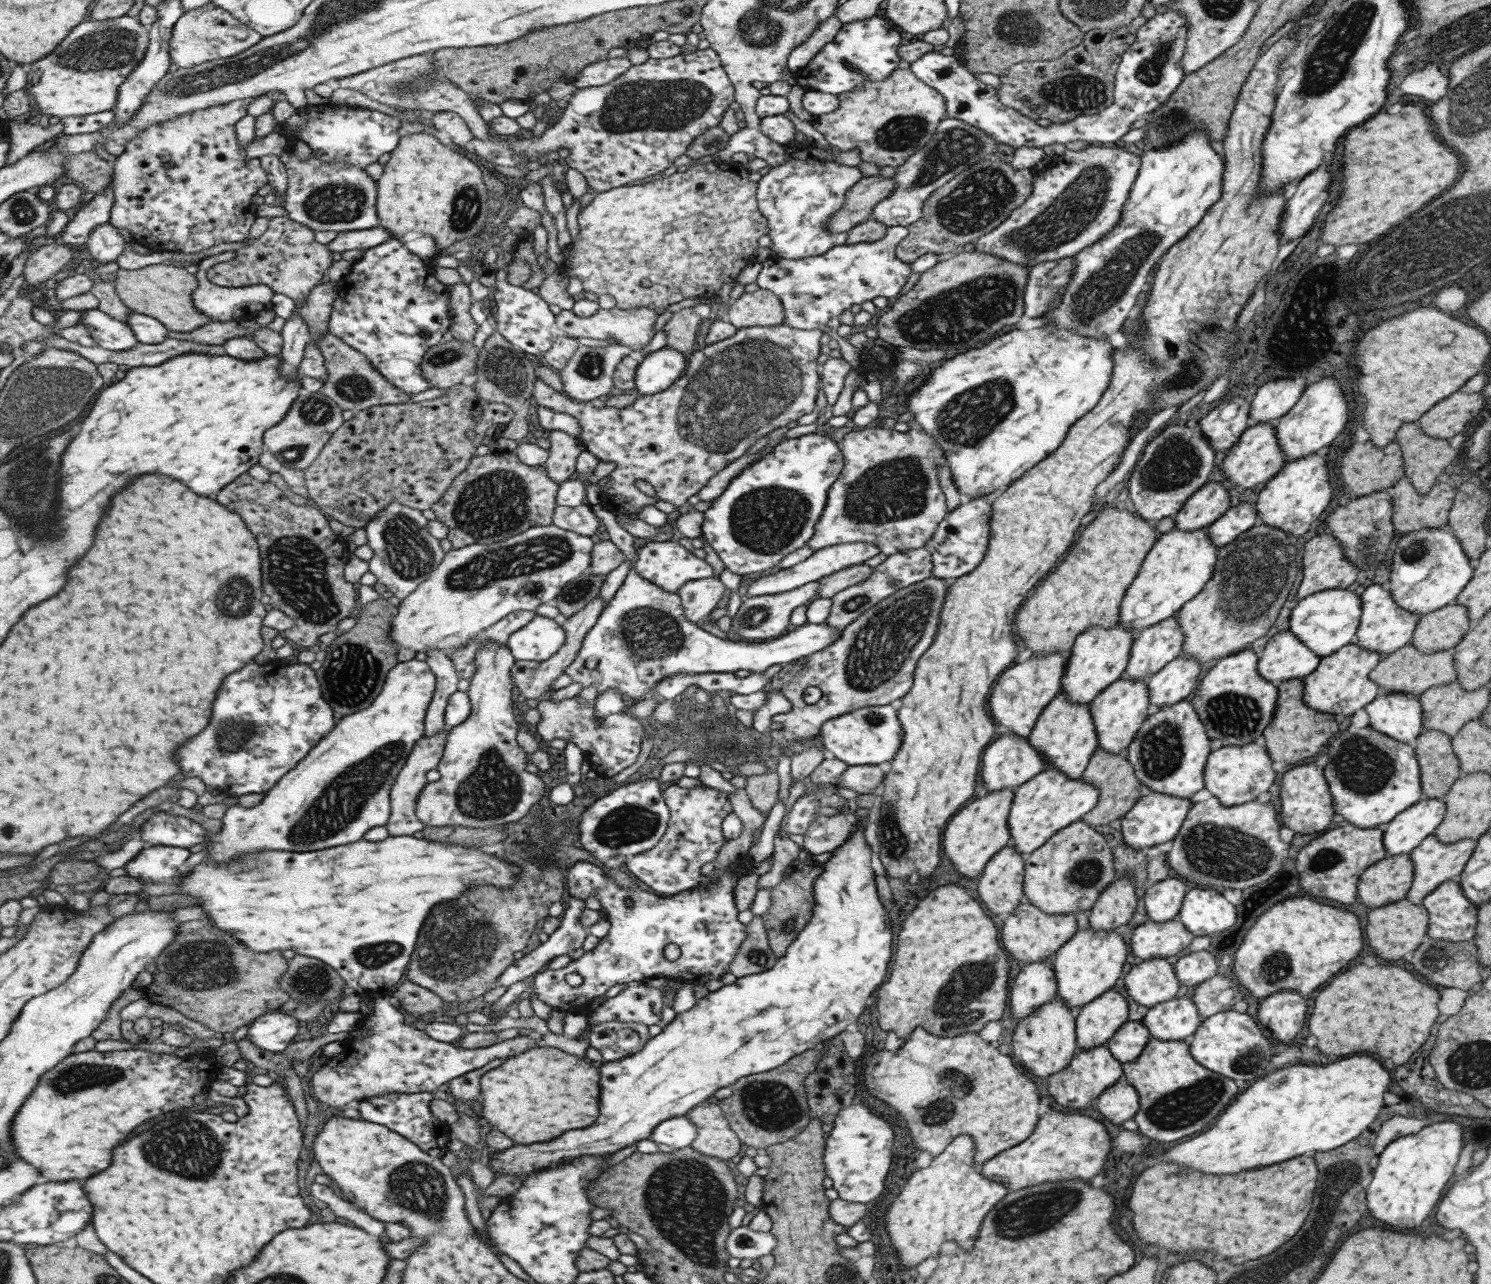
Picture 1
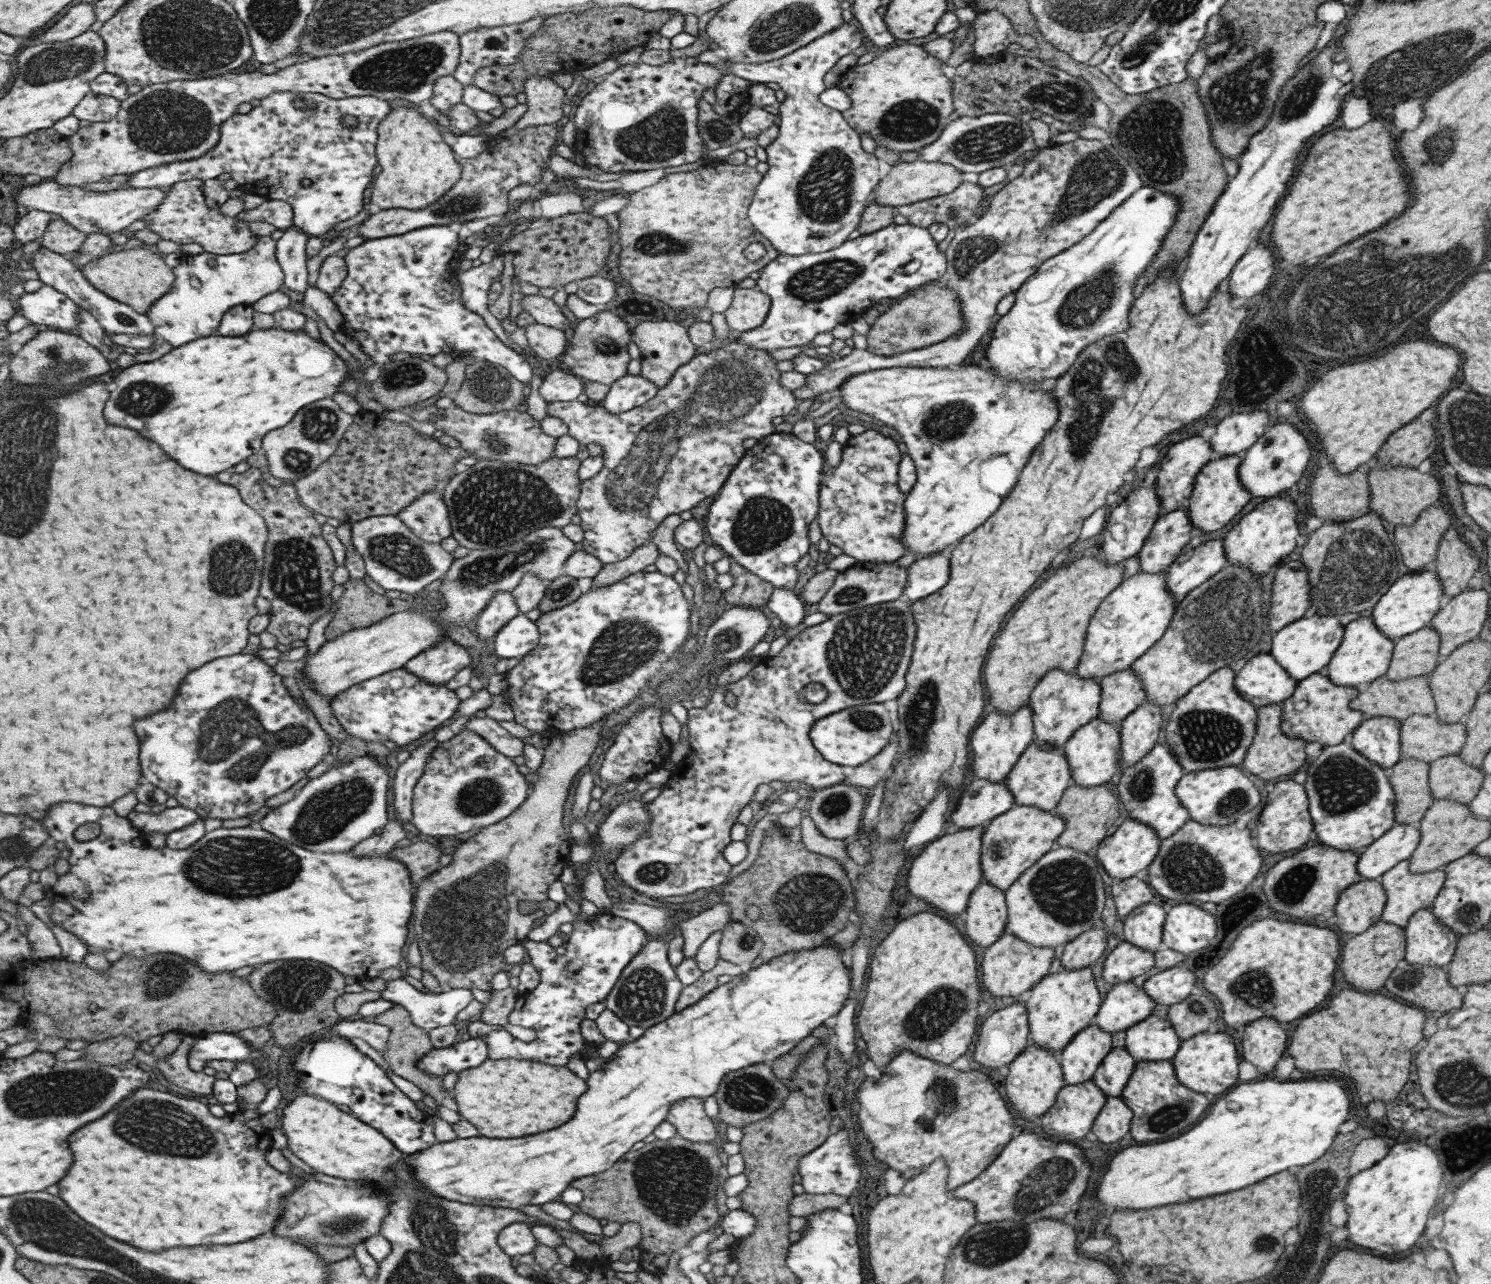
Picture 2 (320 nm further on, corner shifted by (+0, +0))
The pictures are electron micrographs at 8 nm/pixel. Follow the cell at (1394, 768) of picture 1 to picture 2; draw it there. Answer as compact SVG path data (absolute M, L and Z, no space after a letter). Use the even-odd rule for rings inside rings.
M1344 743L1324 747L1307 770L1303 786L1318 844L1335 850L1358 850L1377 840L1394 824L1394 792L1387 770Z

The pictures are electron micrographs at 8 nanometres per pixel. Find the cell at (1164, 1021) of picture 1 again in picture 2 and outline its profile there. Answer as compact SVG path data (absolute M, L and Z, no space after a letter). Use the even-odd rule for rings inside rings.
M1149 1015L1124 1031L1124 1049L1136 1061L1170 1060L1181 1044L1170 1022L1155 1015Z

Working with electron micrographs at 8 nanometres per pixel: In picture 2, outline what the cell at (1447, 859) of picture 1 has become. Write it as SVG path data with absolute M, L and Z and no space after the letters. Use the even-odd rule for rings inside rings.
M1408 859L1398 862L1393 868L1379 877L1380 885L1383 887L1386 901L1380 914L1380 920L1400 926L1403 928L1409 917L1421 908L1429 907L1437 891L1444 881L1444 871L1441 868L1429 872L1415 874L1408 870Z

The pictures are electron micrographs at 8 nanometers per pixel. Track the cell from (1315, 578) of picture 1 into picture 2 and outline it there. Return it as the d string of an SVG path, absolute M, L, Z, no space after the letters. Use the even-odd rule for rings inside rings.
M1285 559L1274 570L1269 597L1268 629L1275 633L1303 617L1310 605L1307 569L1301 560Z

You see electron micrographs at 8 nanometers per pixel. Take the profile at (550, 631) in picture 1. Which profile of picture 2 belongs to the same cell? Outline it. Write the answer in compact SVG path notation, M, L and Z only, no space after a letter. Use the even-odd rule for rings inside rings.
M518 613L493 638L493 647L499 659L518 658L536 649L539 642L540 632L536 623Z

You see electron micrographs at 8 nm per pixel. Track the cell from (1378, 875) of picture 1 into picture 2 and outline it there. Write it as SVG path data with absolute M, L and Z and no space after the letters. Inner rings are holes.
M1360 879L1337 897L1333 919L1339 932L1361 934L1380 920L1386 896L1378 879Z

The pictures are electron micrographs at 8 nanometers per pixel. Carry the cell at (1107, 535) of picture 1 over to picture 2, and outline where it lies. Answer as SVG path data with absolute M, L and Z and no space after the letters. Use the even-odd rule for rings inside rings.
M1090 544L1078 550L1068 562L1062 564L1060 569L1049 578L1041 581L1041 585L1027 594L1027 597L1017 604L1013 614L1007 618L989 647L986 659L981 670L981 683L984 687L987 704L1002 714L1011 714L1018 708L1028 704L1030 692L1037 681L1045 676L1046 672L1058 668L1064 672L1074 672L1078 658L1085 646L1087 625L1100 602L1117 585L1125 579L1123 574L1124 562L1115 565L1103 565L1096 558L1096 547Z

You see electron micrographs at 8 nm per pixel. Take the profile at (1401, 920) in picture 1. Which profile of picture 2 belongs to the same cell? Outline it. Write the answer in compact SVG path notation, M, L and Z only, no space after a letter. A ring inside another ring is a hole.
M1379 920L1361 934L1349 938L1340 949L1339 970L1353 988L1357 990L1378 990L1387 981L1389 973L1404 958L1404 930L1400 926Z

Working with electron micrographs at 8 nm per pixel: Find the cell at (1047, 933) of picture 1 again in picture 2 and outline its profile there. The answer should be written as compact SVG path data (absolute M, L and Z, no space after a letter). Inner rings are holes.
M1004 932L993 944L987 946L981 958L981 964L979 964L981 986L993 997L1018 996L1030 990L1034 984L1045 977L1053 958L1053 948L1050 946L1031 946L1021 942L1012 934Z

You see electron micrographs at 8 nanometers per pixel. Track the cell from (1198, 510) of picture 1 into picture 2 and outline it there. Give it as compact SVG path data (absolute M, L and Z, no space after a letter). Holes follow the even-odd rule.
M1187 508L1159 515L1137 554L1141 573L1165 572L1191 538Z

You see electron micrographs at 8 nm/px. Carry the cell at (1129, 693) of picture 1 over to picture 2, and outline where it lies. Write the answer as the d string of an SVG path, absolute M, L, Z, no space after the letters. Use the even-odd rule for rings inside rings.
M1093 718L1078 728L1062 746L1065 760L1068 762L1072 785L1089 788L1106 783L1120 770L1120 731L1118 725Z

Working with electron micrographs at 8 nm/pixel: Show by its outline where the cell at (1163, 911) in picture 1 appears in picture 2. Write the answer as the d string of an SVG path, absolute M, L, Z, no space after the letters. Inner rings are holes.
M1154 899L1134 908L1123 919L1122 940L1147 952L1155 952L1162 943L1162 924L1165 918L1165 910L1161 907L1161 900Z

